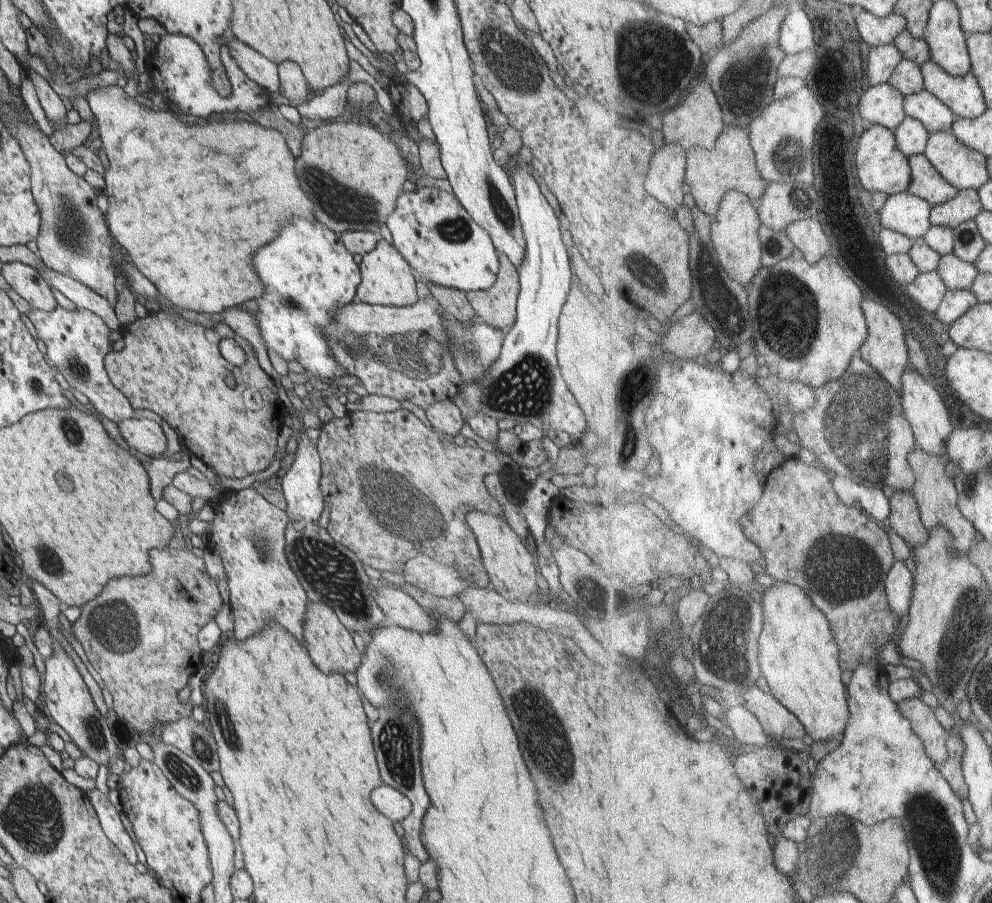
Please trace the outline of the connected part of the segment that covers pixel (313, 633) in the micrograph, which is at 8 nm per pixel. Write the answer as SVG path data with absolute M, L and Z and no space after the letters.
M326 603L307 604L307 617L303 622L303 639L312 662L326 674L356 672L363 657L360 655L352 634L341 623L338 615Z

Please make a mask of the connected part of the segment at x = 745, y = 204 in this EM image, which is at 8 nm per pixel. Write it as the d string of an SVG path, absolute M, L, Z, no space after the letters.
M730 191L722 203L722 210L717 212L716 216L713 215L713 219L713 233L725 267L734 278L747 286L764 266L764 243L761 230L765 222L757 201L745 192Z

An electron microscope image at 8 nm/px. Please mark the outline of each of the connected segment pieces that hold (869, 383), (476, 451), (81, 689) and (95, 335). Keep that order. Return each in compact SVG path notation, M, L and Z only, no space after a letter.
M858 355L852 359L846 375L827 382L822 388L814 388L818 393L819 403L814 408L793 415L801 446L813 450L819 461L835 474L852 477L852 480L870 488L885 489L891 495L898 491L914 492L918 475L912 466L911 456L920 446L919 440L907 415L906 397L884 373L862 355Z
M402 408L387 413L349 409L343 416L332 417L323 423L318 430L321 490L330 514L327 531L332 540L355 552L364 565L379 572L401 574L406 562L423 554L456 568L470 584L482 588L491 586L479 544L467 525L466 515L470 511L482 511L504 517L502 508L484 485L484 476L496 474L499 469L495 453L480 447L456 445L449 436L425 427L418 416Z
M53 638L53 652L45 660L46 675L44 677L44 698L47 708L50 711L52 718L59 724L74 740L74 744L82 751L86 752L86 756L95 760L99 765L104 764L107 767L108 762L117 758L117 747L114 743L115 732L113 729L113 720L102 716L100 711L94 704L92 695L84 682L83 676L80 674L76 663L68 656L65 641L60 642L58 639Z
M57 305L51 311L31 308L27 316L36 328L37 337L46 345L47 360L55 371L64 376L63 379L73 390L86 395L92 410L98 411L118 425L132 417L133 408L128 399L112 384L106 372L105 356L112 351L112 331L97 314L83 308L68 310Z

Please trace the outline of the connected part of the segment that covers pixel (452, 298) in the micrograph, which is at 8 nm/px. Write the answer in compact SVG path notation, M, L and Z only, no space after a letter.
M428 280L425 283L431 294L438 300L441 308L452 316L452 318L457 319L465 325L473 323L474 318L477 318L475 310L468 302L464 291L430 283Z

